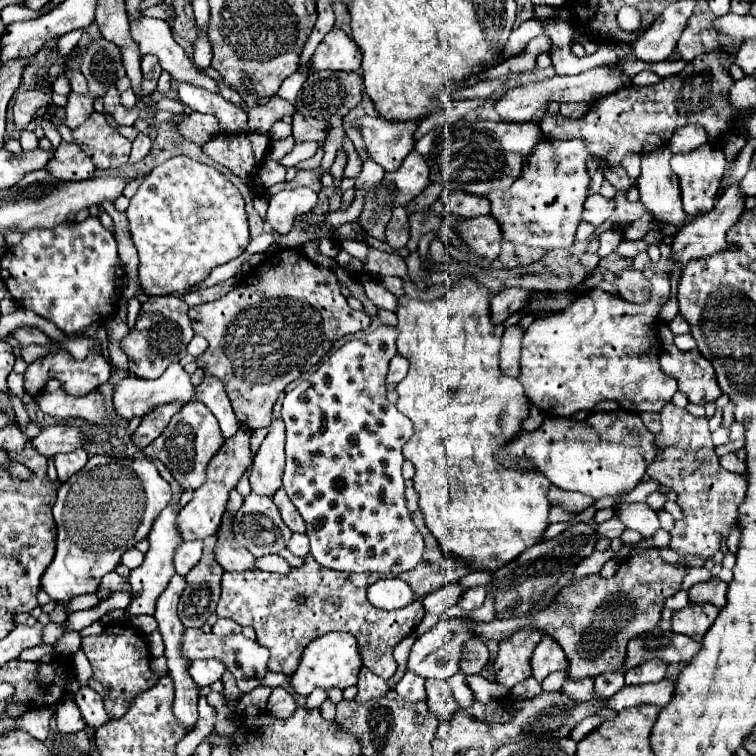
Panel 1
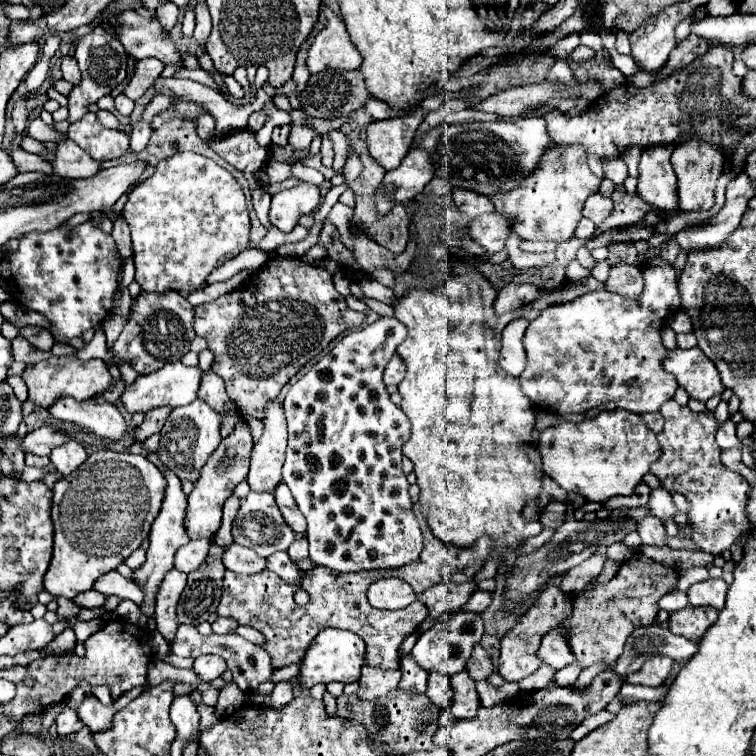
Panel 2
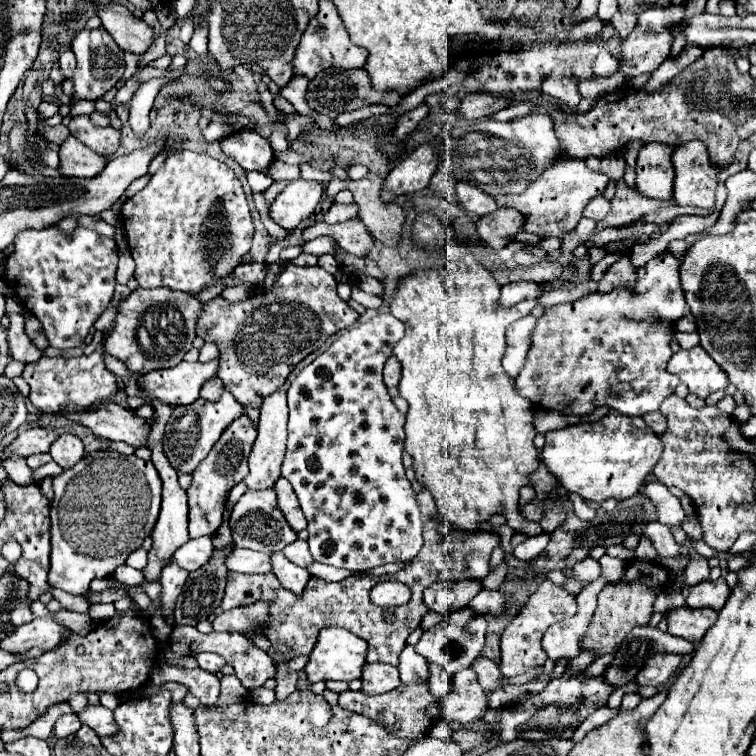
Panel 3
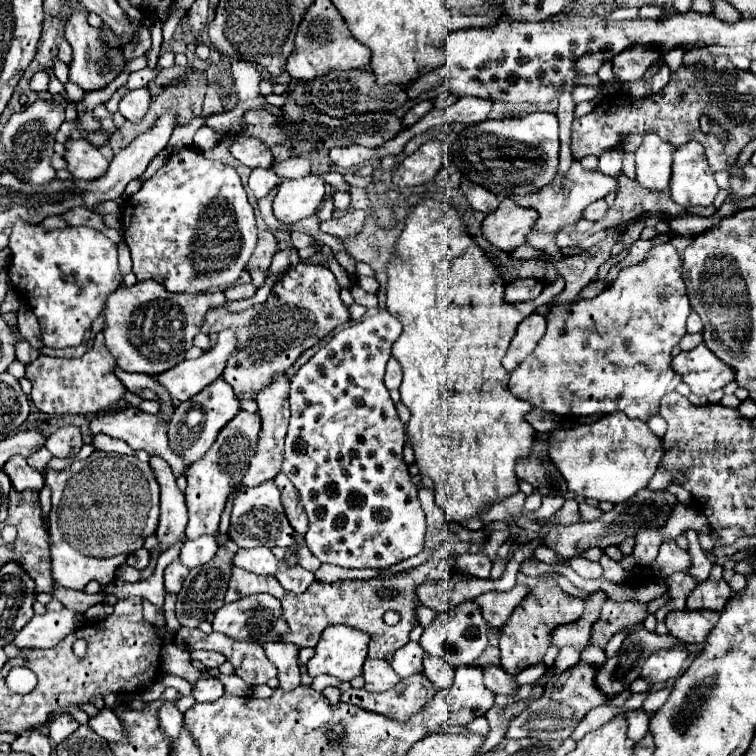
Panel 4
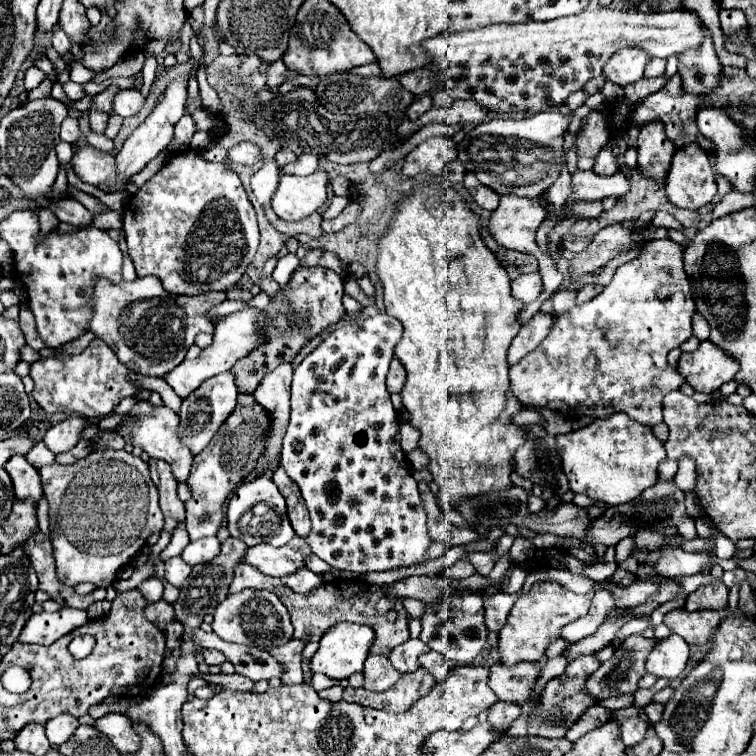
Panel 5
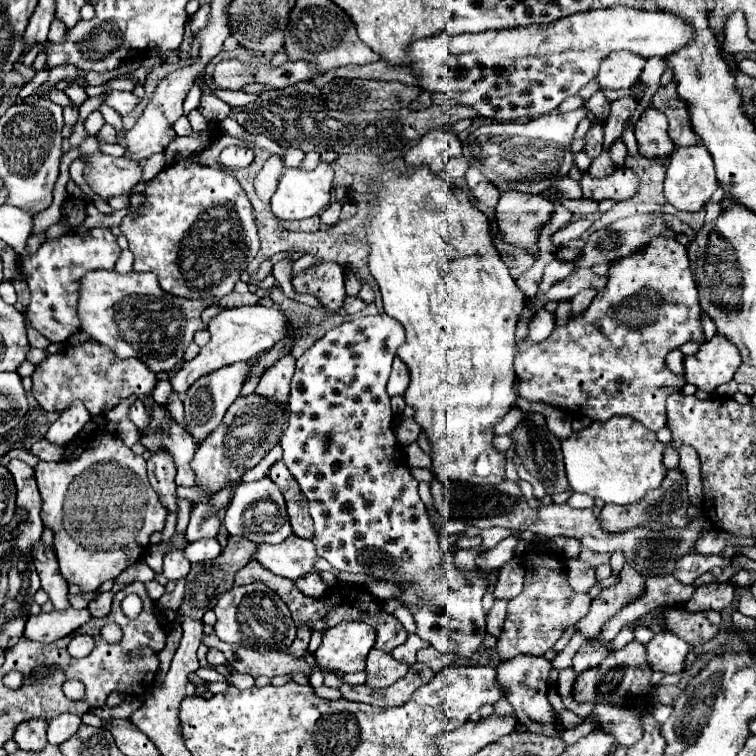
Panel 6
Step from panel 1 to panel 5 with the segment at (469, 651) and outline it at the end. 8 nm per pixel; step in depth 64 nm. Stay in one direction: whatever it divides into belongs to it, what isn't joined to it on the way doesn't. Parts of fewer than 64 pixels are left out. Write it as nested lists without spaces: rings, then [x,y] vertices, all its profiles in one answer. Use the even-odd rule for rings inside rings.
[[[494,664],[488,668],[490,678],[488,686],[494,694],[504,702],[514,702],[522,706],[522,716],[528,716],[538,710],[540,698],[530,700],[532,688],[540,676],[536,664],[518,664],[516,668],[506,668],[502,664]]]

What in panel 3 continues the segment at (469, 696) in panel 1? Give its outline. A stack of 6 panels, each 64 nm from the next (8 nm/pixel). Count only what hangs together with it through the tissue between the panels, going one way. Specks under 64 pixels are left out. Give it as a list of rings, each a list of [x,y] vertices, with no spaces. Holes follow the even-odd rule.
[[[472,668],[460,670],[452,678],[452,692],[440,702],[440,718],[452,718],[460,724],[470,724],[484,716],[488,700]]]

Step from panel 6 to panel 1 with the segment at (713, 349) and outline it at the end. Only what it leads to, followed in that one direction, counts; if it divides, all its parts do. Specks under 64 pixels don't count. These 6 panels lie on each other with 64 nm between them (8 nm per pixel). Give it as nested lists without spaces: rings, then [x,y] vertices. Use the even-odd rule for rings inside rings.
[[[674,344],[660,346],[660,368],[678,382],[678,390],[686,394],[692,404],[716,402],[718,396],[722,396],[712,364],[708,364],[698,350],[682,352]]]

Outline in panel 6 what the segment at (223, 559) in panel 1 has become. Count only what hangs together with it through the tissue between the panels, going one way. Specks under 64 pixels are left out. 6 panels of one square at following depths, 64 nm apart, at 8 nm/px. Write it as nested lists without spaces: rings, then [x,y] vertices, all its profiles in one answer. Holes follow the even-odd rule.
[[[290,536],[288,540],[284,540],[282,544],[260,544],[256,548],[256,556],[252,556],[252,560],[256,560],[258,564],[262,564],[266,570],[270,570],[276,576],[284,576],[284,578],[298,578],[306,572],[314,572],[312,564],[314,564],[314,544],[310,540],[304,540],[300,536]]]

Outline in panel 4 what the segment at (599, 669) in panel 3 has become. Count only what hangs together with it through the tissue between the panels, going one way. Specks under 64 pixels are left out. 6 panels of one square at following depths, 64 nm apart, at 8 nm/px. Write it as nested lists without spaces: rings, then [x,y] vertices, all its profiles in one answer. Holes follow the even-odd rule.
[[[629,630],[624,632],[618,632],[616,633],[608,642],[605,651],[607,658],[611,658],[615,656],[620,650],[620,646],[622,646],[622,642],[624,641],[624,638],[628,635]]]

